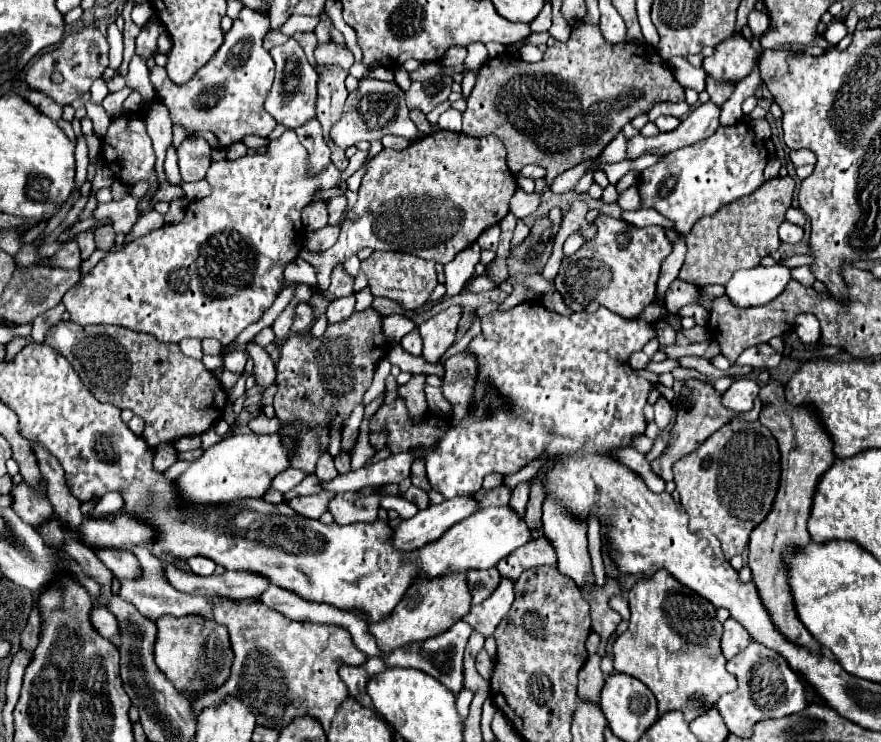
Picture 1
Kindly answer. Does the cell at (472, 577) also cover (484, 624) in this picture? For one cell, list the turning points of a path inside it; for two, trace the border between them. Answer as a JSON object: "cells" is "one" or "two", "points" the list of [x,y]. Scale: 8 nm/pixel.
{"cells":"two","points":[[472,605],[480,604],[489,598],[499,587],[502,579]]}

